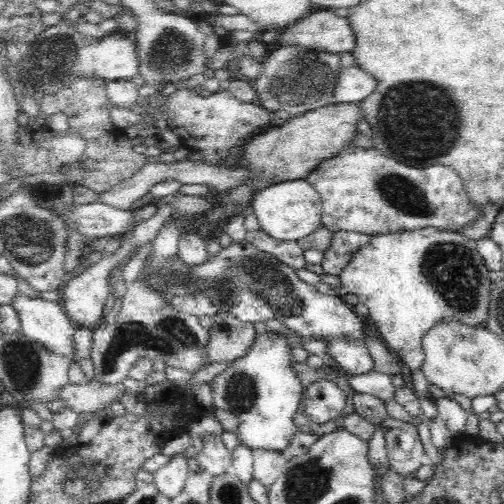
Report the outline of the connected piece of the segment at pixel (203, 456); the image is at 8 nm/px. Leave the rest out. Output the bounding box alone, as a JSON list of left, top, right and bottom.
[197,435,233,478]

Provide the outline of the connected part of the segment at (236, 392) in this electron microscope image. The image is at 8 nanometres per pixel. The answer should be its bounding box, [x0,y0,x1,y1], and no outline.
[211,332,304,452]

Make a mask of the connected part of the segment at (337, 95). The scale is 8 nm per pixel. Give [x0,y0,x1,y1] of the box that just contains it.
[333,66,376,103]

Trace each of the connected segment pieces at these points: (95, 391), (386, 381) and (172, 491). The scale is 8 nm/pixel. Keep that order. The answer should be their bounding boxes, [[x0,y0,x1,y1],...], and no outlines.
[[56,378,125,414],[346,371,394,402],[153,451,188,500]]

